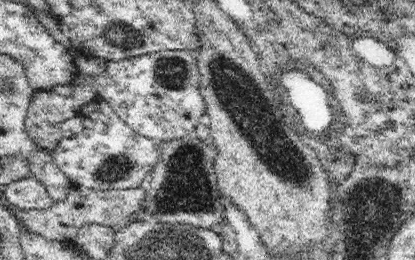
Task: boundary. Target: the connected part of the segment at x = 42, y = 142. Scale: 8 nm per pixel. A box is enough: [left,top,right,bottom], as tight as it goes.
[24,72,99,154]

